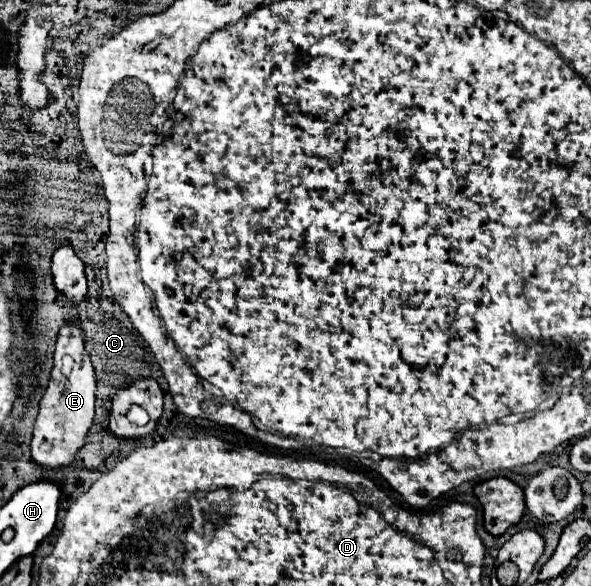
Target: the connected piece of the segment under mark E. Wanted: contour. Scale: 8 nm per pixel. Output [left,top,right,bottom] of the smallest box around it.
[31,323,95,469]

